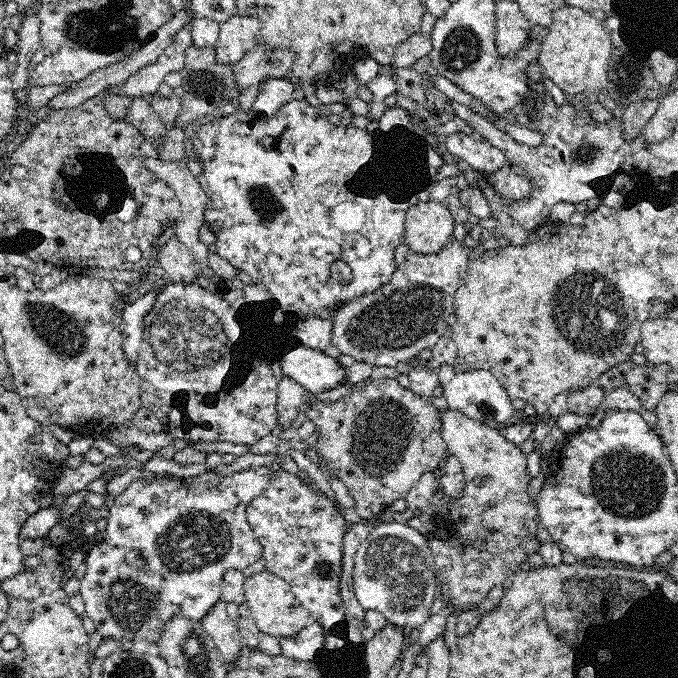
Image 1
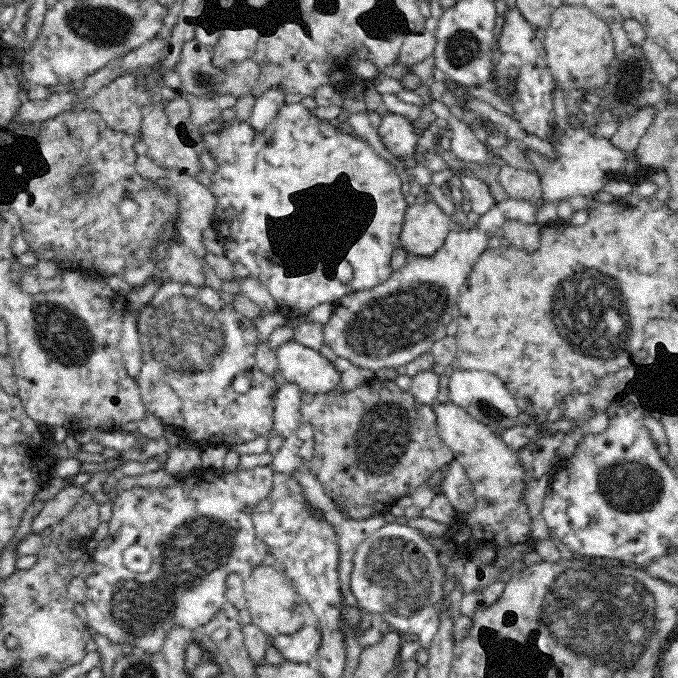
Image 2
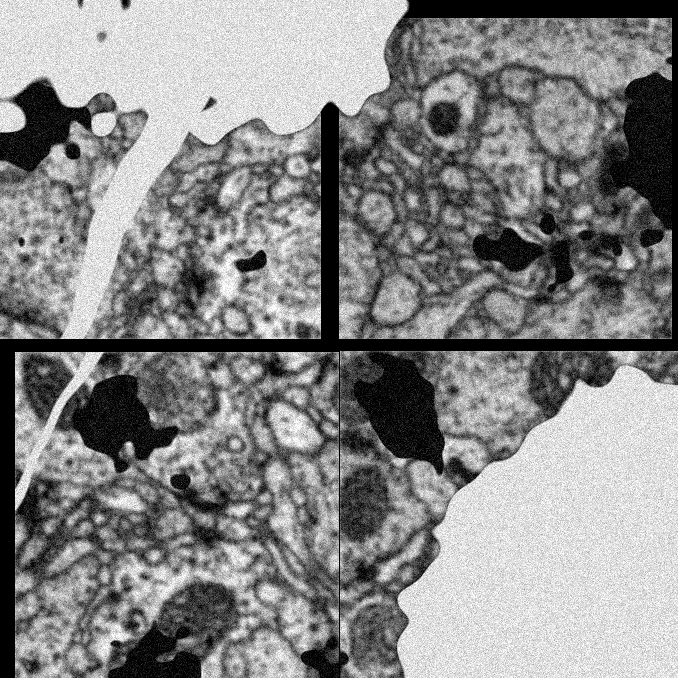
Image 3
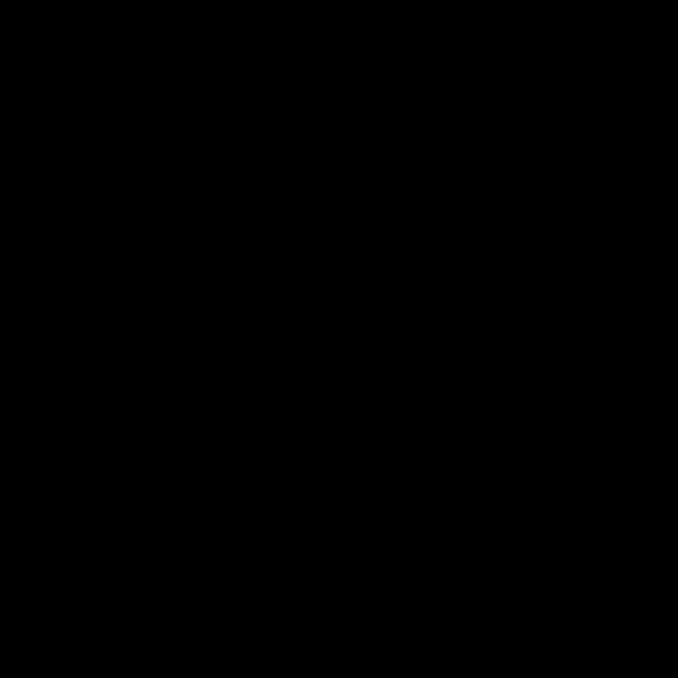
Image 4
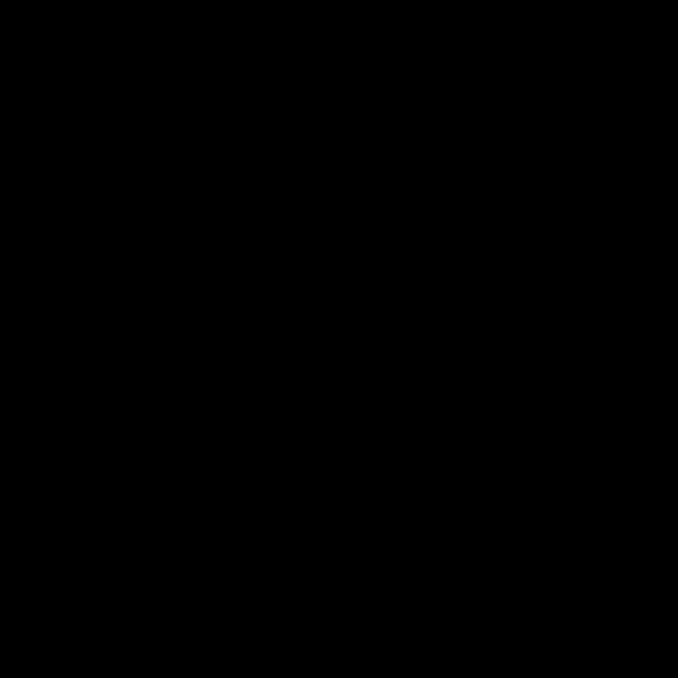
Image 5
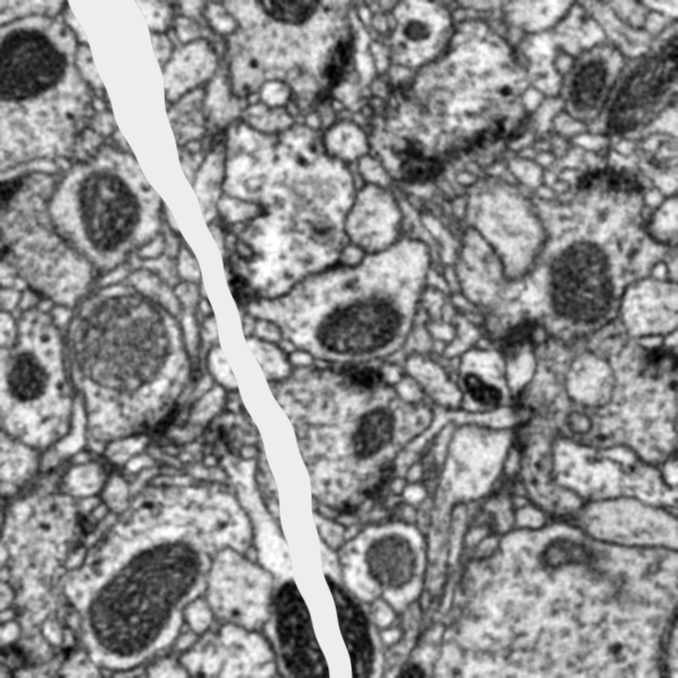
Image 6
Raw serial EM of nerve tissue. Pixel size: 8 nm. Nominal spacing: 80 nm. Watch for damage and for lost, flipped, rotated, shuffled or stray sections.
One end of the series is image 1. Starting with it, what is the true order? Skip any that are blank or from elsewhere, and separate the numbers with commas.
1, 2, 3, 6

